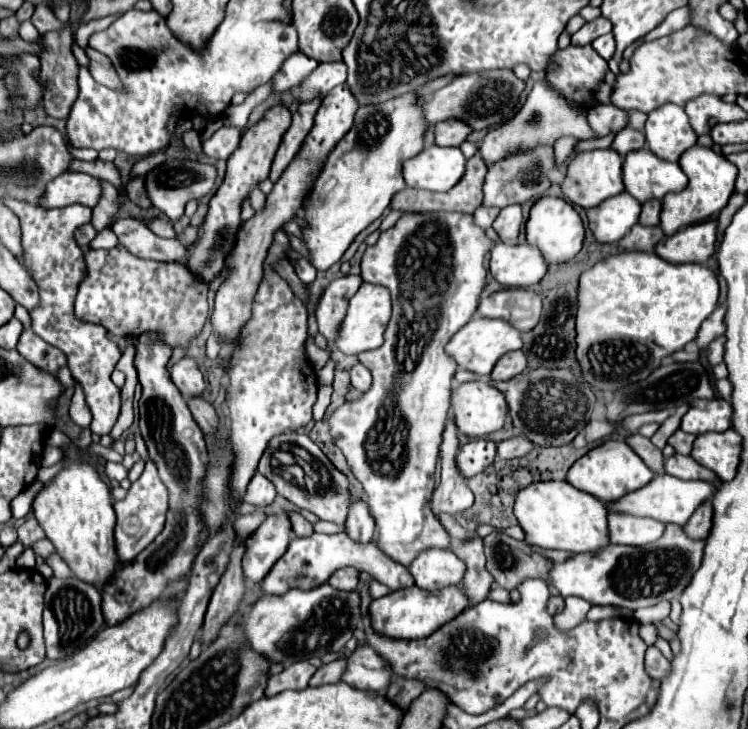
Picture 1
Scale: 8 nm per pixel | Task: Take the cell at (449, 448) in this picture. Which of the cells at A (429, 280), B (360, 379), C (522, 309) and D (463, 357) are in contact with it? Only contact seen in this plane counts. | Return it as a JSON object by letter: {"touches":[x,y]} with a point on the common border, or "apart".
{"A":{"touches":[442,437]},"B":"apart","C":"apart","D":"apart"}

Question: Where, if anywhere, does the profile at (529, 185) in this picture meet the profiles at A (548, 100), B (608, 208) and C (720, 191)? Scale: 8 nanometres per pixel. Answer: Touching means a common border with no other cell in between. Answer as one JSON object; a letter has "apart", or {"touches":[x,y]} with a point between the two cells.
{"A":{"touches":[520,151]},"B":"apart","C":"apart"}

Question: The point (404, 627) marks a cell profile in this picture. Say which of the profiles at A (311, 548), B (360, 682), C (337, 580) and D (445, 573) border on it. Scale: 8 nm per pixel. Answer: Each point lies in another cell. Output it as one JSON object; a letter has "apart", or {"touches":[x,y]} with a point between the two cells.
{"A":{"touches":[402,588]},"B":"apart","C":"apart","D":{"touches":[437,589]}}

